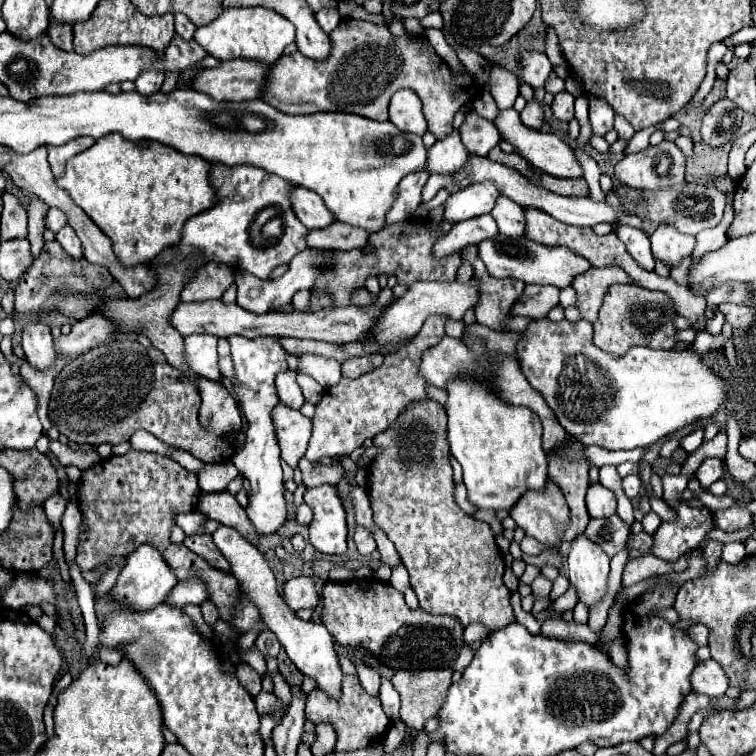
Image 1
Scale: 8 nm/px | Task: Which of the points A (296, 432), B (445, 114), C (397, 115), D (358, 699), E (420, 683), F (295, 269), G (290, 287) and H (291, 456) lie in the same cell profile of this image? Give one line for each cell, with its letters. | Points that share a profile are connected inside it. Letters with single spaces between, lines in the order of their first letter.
A H
B
C
D
E
F G

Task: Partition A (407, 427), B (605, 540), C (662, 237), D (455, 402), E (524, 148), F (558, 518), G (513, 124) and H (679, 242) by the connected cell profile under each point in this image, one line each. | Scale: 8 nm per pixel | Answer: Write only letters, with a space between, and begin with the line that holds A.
A
B
C H
D
E G
F

